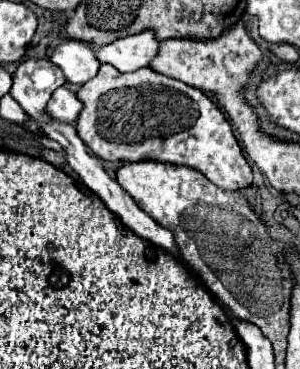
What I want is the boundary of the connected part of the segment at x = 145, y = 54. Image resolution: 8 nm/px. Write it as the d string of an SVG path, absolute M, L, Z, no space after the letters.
M141 31L137 35L123 37L119 41L113 41L97 51L97 59L101 63L109 63L117 67L119 71L137 71L143 67L149 67L149 63L157 57L159 39L153 35L153 31Z

